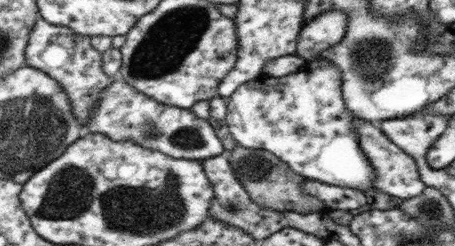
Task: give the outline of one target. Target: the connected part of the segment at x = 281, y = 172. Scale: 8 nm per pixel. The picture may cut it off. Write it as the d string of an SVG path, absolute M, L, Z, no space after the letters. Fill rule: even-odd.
M236 144L232 150L226 153L226 157L234 178L242 185L248 198L256 205L278 212L293 211L302 215L310 212L324 214L328 212L320 200L302 192L302 181L306 179L293 173L286 163L274 157L272 153L263 149L248 149Z

